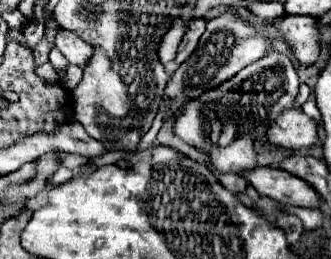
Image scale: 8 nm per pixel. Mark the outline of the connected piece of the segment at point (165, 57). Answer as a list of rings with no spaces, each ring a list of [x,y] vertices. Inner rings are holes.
[[[177,20],[177,22],[173,22],[173,26],[171,26],[171,30],[165,34],[165,38],[161,40],[161,50],[159,50],[159,54],[161,54],[161,62],[171,62],[171,60],[175,60],[175,54],[177,54],[177,46],[179,46],[179,42],[181,42],[181,36],[185,34],[185,30],[187,30],[187,24],[181,24],[181,20]]]

